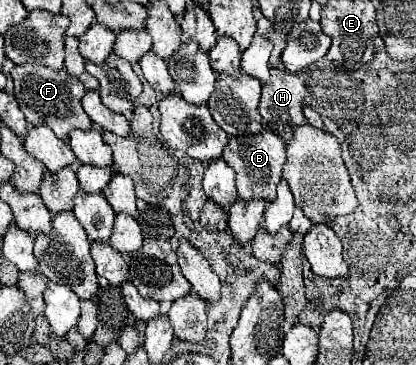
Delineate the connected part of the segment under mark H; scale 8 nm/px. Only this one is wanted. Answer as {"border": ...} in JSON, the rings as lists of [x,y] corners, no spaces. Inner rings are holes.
{"border":[[[275,67],[269,71],[269,81],[261,87],[259,113],[263,117],[263,125],[277,133],[283,141],[289,141],[293,137],[293,129],[305,123],[301,109],[307,89],[295,73]]]}

